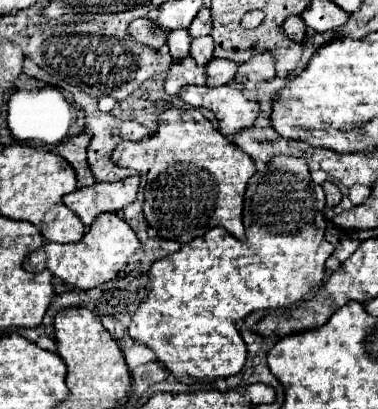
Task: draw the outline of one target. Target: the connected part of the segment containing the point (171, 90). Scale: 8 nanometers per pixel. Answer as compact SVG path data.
M193 58L175 60L167 72L163 88L169 96L177 96L181 92L181 88L187 84L195 84L195 86L205 84L205 70L201 66L197 66L193 62Z

